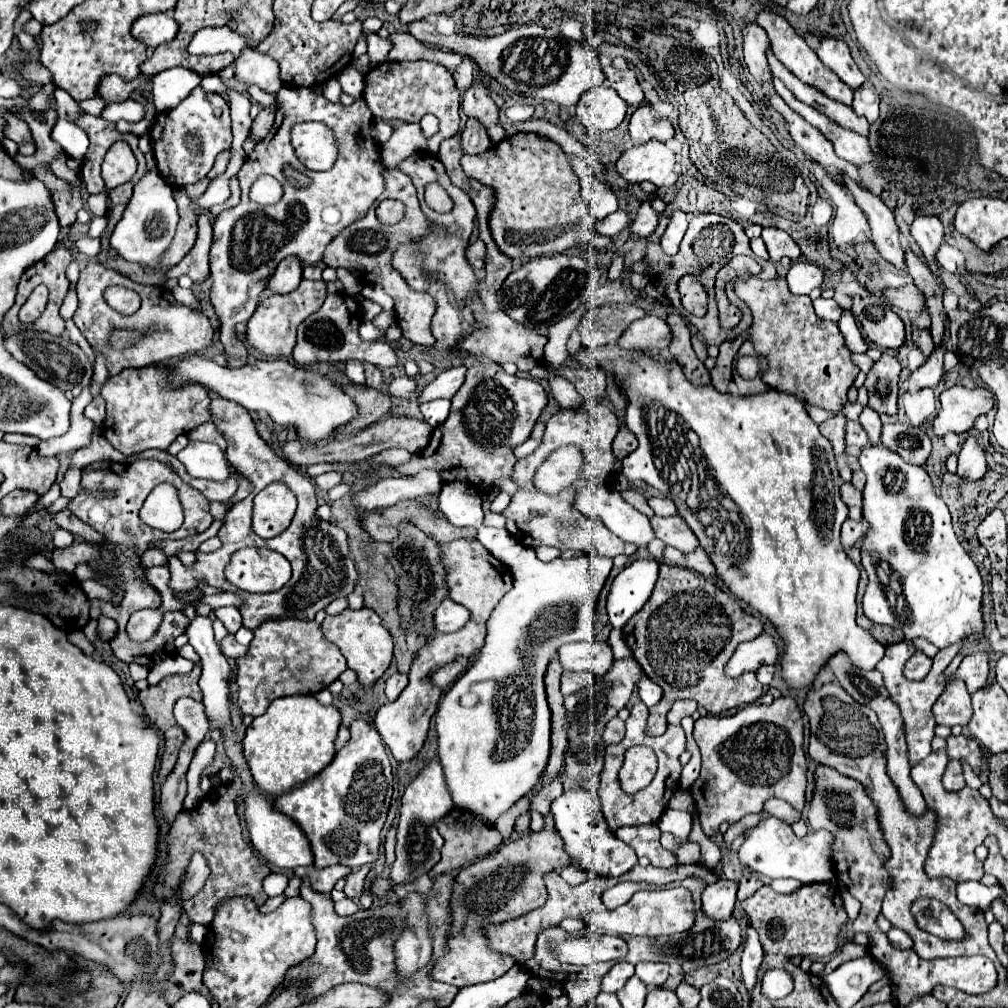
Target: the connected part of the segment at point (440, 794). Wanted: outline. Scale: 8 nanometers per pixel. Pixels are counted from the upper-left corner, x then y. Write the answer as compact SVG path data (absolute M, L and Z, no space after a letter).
M433 760L419 772L415 780L411 780L401 798L401 818L397 826L397 860L391 866L389 874L393 884L411 882L419 874L429 872L439 862L439 850L443 846L443 838L437 832L435 822L443 818L451 808L453 800L449 796L449 788L445 788L445 776L441 764Z

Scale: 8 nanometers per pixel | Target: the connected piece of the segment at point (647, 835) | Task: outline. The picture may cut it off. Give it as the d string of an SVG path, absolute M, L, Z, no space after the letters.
M645 824L645 826L625 826L617 830L617 838L629 844L637 856L647 856L653 866L659 868L671 868L677 864L675 854L665 850L659 844L659 828L657 824Z

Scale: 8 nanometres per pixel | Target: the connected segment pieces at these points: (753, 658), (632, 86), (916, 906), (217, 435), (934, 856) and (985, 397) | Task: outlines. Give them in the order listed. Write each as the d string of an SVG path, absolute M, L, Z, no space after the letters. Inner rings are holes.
M763 632L755 640L749 640L737 646L735 654L725 666L725 672L727 676L739 676L747 670L757 670L763 664L775 664L779 656L781 652L779 652L779 646L775 644L775 638Z
M607 66L605 68L605 76L611 84L613 90L617 90L617 94L631 106L639 106L643 100L643 90L637 82L637 76L633 70L617 70L615 66Z
M919 898L913 902L913 908L911 908L915 920L917 920L917 926L929 934L935 934L939 938L947 938L947 940L959 940L965 932L963 932L963 926L961 922L953 916L953 912L941 904L939 900L929 900L929 898ZM925 908L931 908L933 910L933 916L931 918L925 918L923 916L923 910Z
M205 422L199 428L195 428L193 432L189 432L189 440L203 440L203 442L215 442L221 446L221 450L225 450L225 438L221 436L221 432L215 428L213 422Z
M945 750L931 752L921 764L915 764L911 768L911 778L913 782L921 788L923 798L929 808L933 808L939 816L937 822L937 832L935 832L935 844L929 850L927 862L925 862L925 872L929 876L947 876L957 882L965 880L981 880L983 878L983 862L977 860L975 848L983 844L983 840L993 834L997 836L997 822L995 816L989 808L989 802L977 792L977 790L961 790L961 792L947 792L941 784L943 770L949 762L949 756Z
M961 384L951 386L941 394L941 408L933 420L933 430L937 436L945 436L947 432L967 432L975 418L991 408L993 394L987 388L965 388Z

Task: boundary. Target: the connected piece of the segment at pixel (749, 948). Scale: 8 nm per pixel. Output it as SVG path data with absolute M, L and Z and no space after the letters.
M749 926L747 932L745 932L745 942L743 942L743 960L741 960L741 970L743 970L743 982L745 982L745 988L747 992L751 994L755 984L757 984L757 972L759 972L759 966L763 962L763 956L765 956L765 950L759 942L759 936L757 932Z

